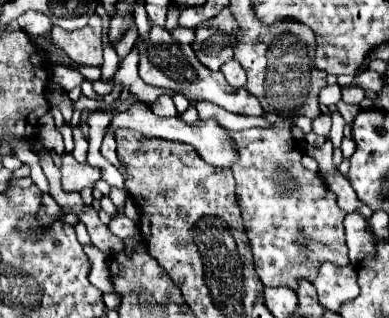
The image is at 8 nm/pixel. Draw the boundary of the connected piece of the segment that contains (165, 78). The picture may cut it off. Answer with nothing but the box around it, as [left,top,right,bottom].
[139,26,265,116]

